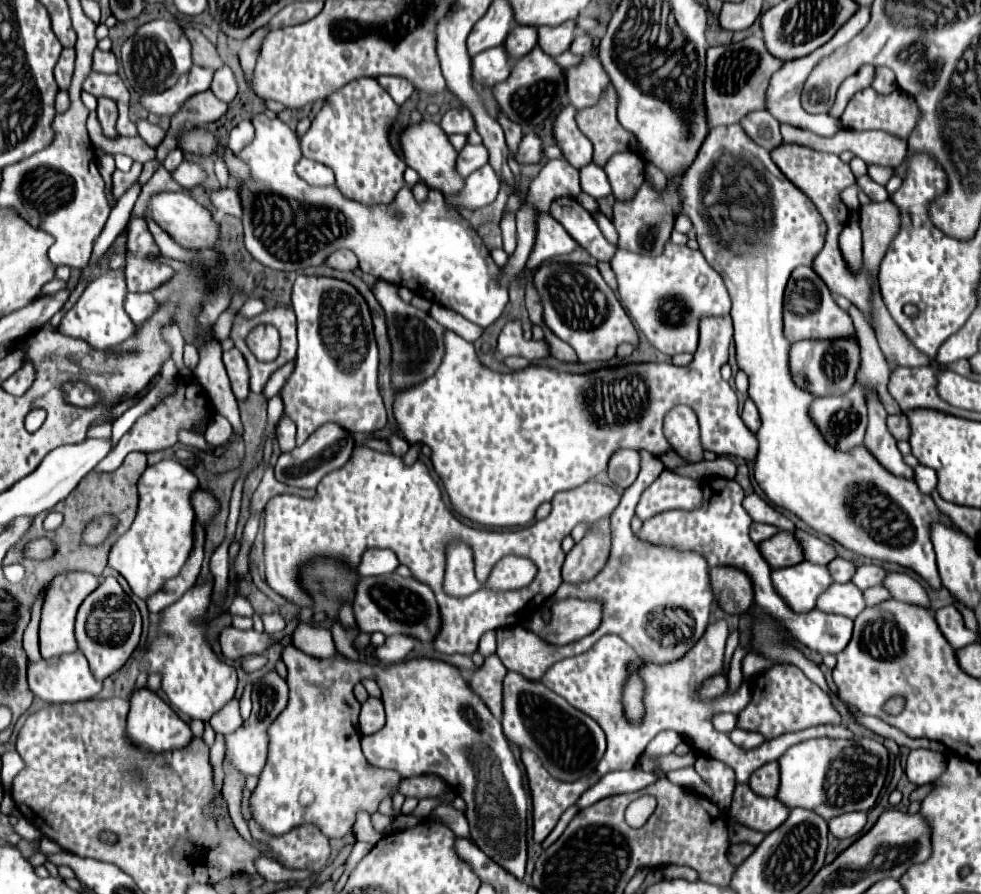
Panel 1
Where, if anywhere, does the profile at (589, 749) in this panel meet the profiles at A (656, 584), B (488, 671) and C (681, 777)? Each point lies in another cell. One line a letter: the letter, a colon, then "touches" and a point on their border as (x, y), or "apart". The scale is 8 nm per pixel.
A: touches (524, 675)
B: touches (501, 695)
C: apart

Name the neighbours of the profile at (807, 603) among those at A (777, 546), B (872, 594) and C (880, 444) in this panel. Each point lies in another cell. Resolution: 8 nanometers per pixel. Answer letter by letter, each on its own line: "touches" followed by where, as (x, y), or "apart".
A: touches (788, 566)
B: apart
C: apart

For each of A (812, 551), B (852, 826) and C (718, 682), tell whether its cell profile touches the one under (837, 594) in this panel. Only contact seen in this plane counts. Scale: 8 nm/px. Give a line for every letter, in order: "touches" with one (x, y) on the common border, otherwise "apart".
A: apart
B: apart
C: apart

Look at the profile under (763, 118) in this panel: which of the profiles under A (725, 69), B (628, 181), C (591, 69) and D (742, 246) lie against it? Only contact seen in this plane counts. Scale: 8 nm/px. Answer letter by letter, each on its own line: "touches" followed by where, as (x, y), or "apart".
A: touches (752, 111)
B: apart
C: apart
D: touches (753, 139)

